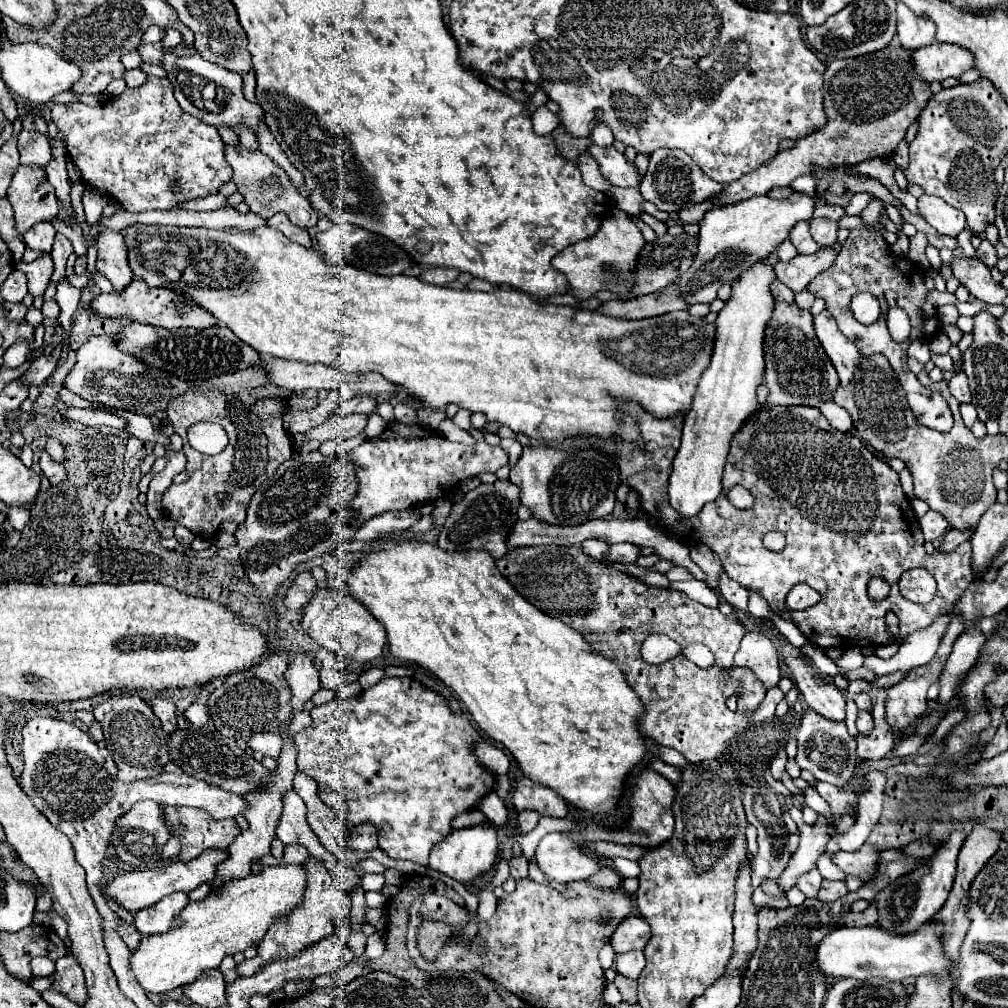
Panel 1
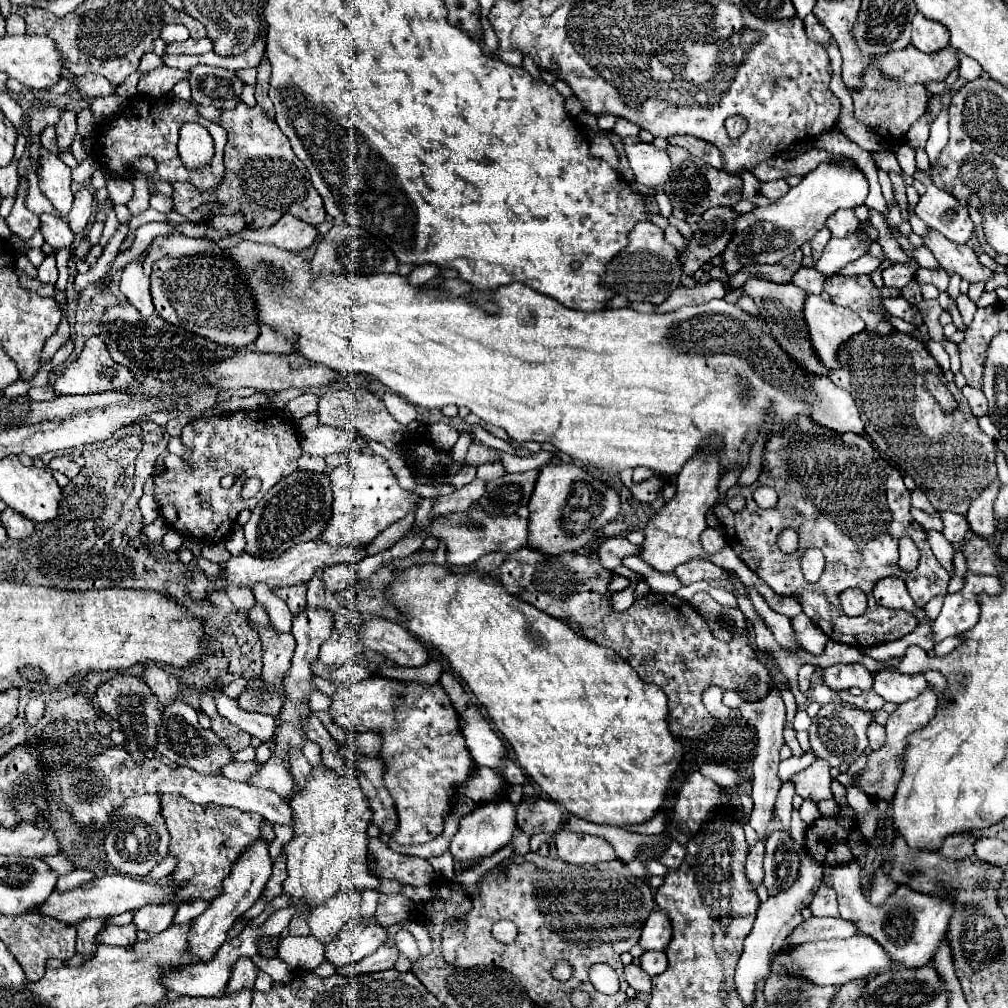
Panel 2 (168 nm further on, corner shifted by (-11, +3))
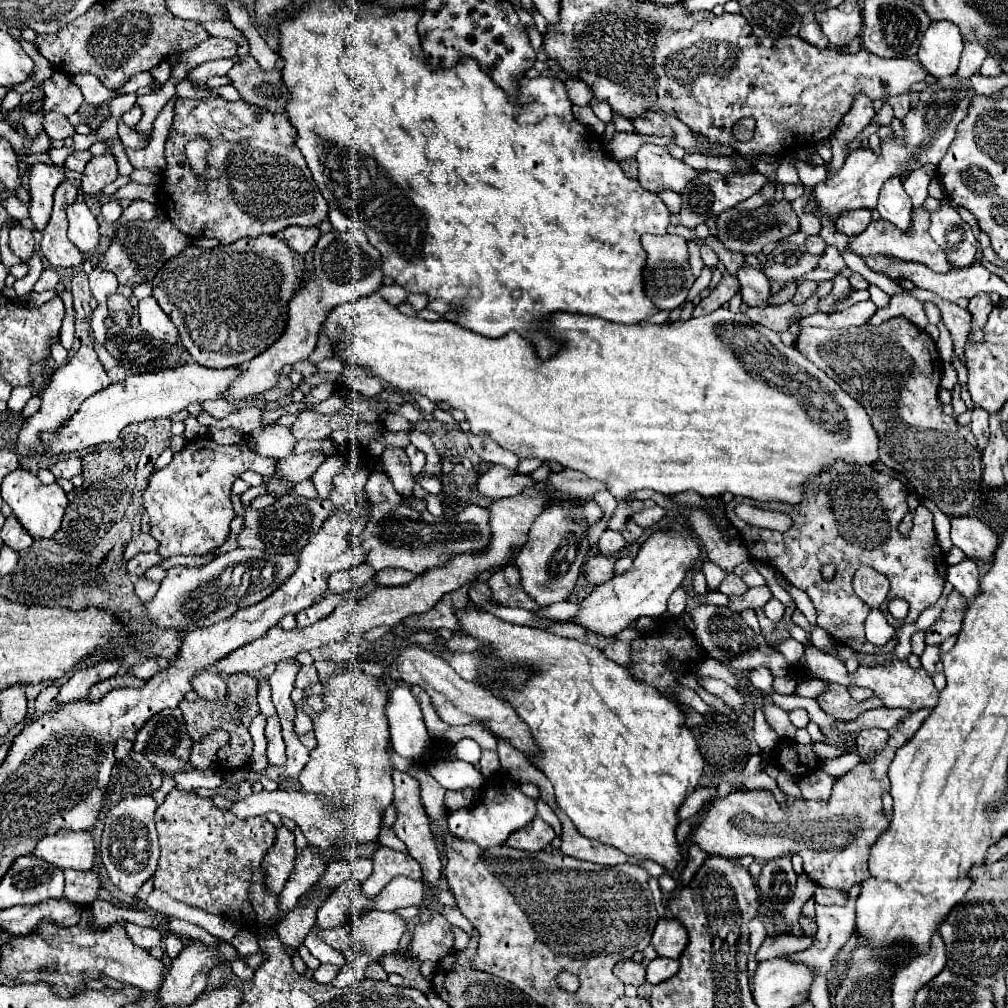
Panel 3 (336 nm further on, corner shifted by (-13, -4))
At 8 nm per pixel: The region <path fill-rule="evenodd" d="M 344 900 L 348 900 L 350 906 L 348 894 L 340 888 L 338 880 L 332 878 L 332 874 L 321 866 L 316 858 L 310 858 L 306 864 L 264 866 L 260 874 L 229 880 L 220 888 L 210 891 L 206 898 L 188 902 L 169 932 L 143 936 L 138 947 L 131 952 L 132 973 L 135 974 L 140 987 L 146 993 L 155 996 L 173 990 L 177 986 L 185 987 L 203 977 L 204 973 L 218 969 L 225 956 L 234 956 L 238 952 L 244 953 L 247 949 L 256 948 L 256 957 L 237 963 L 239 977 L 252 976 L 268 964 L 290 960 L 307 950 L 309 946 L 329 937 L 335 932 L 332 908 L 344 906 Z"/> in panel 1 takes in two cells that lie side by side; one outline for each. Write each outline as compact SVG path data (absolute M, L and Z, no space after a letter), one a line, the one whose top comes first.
M310 858L304 867L307 867L308 881L307 890L304 892L303 905L299 909L294 909L286 919L279 921L277 925L272 925L271 929L265 934L264 939L260 942L260 946L256 947L256 957L245 959L241 963L237 963L237 974L239 977L248 977L257 974L264 968L275 961L287 961L294 958L300 952L307 950L309 946L317 944L320 940L324 940L334 931L334 906L344 906L344 900L348 900L350 906L350 898L348 894L340 888L338 880L332 878L332 874L317 862L316 858Z
M278 864L264 866L262 872L241 879L233 879L222 884L220 888L210 891L206 898L188 902L186 908L174 921L172 930L158 935L145 935L140 944L131 952L132 973L146 993L155 996L168 992L177 986L195 982L204 973L218 969L225 956L234 956L238 952L260 946L268 929L277 925L303 905L304 892L307 890L308 872L304 864Z

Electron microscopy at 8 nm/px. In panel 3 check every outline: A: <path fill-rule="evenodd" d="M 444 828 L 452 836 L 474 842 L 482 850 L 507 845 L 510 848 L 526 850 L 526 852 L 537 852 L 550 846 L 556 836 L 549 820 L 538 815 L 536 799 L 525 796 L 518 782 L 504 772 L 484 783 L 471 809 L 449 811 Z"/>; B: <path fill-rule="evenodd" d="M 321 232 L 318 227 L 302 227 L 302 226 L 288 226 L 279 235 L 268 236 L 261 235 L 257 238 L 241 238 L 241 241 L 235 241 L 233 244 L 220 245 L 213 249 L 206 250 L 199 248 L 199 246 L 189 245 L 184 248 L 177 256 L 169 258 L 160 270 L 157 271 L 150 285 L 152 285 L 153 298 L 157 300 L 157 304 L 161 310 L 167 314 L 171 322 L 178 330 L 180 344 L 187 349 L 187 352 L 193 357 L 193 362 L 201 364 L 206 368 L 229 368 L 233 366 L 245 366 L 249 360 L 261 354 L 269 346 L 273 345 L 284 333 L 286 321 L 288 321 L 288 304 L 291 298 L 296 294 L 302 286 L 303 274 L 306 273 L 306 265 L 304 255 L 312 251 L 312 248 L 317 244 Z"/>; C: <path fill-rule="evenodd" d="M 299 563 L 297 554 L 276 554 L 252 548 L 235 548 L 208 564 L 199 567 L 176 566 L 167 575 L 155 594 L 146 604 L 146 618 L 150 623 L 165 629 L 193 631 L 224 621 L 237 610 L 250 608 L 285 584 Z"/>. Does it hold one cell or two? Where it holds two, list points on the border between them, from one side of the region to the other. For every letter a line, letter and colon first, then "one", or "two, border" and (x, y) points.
A: two, border (537, 815), (525, 825), (515, 830), (506, 839), (506, 844)
B: two, border (278, 235), (291, 249), (303, 255)
C: one

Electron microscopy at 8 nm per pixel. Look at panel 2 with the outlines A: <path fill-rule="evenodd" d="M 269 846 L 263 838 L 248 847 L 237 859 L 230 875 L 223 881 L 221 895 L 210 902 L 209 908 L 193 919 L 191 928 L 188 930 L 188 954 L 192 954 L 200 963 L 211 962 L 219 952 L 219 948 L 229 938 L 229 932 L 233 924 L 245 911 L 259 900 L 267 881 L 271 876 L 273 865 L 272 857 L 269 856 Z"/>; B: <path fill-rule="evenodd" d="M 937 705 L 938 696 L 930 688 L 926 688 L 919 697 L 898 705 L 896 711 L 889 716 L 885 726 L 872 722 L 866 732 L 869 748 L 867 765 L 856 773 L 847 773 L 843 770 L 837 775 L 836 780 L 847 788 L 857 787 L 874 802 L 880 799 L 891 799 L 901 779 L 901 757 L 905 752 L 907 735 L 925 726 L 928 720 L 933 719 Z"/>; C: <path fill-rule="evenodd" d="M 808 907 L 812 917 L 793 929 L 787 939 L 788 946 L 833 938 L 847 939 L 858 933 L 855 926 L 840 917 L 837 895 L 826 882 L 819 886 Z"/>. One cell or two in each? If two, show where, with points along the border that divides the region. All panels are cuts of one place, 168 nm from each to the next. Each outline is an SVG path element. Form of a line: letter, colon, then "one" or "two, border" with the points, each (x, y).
A: one
B: two, border (885, 726), (885, 740), (883, 744), (877, 749), (869, 751)
C: two, border (812, 916), (826, 916), (839, 917)

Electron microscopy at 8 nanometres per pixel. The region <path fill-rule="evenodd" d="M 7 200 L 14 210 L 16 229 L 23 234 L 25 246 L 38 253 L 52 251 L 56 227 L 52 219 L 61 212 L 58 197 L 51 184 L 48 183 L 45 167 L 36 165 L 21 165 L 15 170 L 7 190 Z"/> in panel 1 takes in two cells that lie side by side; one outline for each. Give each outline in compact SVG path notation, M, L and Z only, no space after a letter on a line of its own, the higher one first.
M19 166L7 190L7 200L14 210L20 234L38 222L51 221L61 212L58 197L42 166Z
M52 221L38 222L38 224L23 233L25 246L38 251L38 253L49 253L52 251L56 233L57 230L52 225Z

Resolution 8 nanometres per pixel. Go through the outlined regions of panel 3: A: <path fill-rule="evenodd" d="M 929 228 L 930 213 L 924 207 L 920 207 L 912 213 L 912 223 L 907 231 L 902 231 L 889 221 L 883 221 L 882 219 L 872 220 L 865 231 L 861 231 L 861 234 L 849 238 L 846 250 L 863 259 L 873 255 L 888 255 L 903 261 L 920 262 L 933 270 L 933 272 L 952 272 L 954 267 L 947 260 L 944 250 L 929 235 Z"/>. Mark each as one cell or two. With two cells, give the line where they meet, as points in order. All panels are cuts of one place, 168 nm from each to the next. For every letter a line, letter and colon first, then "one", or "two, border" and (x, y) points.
A: one

